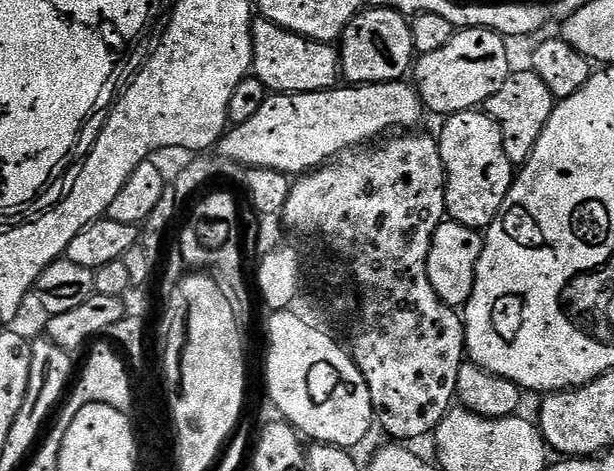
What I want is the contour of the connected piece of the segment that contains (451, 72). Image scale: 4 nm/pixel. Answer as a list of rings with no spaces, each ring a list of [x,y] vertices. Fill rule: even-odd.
[[[472,26],[459,29],[452,36],[452,40],[448,40],[448,44],[444,44],[444,48],[439,48],[437,52],[421,55],[412,67],[412,82],[418,91],[419,98],[422,99],[423,107],[429,113],[431,110],[434,114],[442,114],[441,116],[459,114],[465,110],[481,107],[498,91],[500,84],[504,84],[504,80],[508,80],[508,76],[512,73],[510,50],[506,46],[509,46],[507,39],[503,38],[501,34],[497,34],[496,31],[481,30],[479,26]]]

